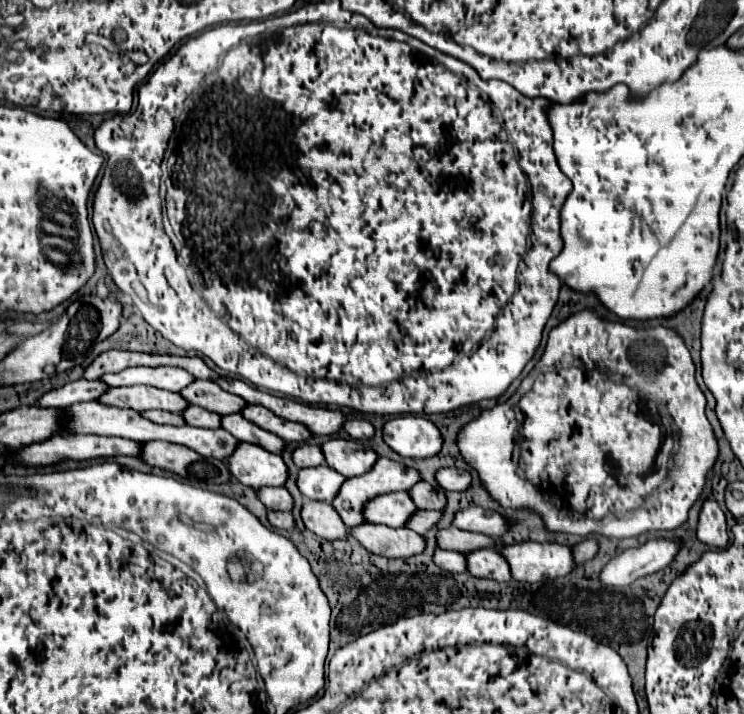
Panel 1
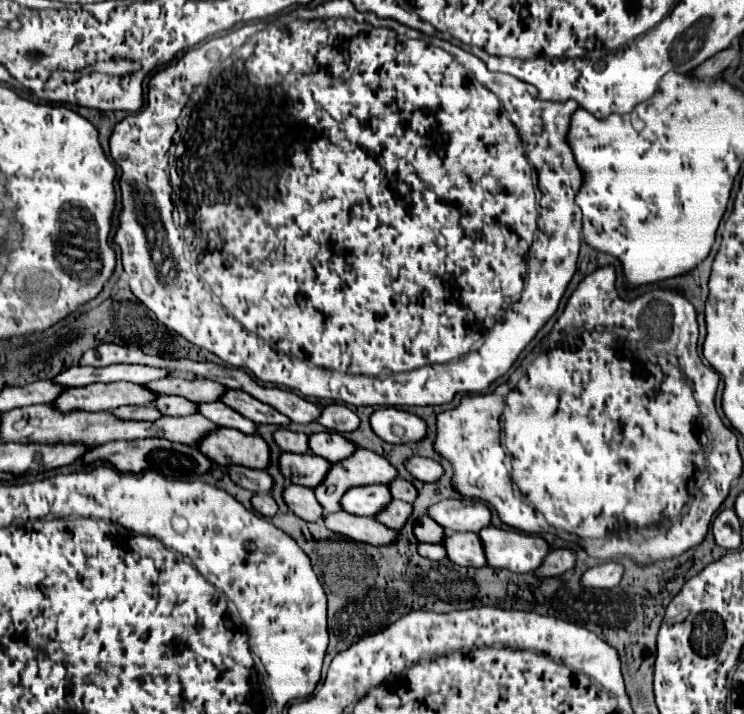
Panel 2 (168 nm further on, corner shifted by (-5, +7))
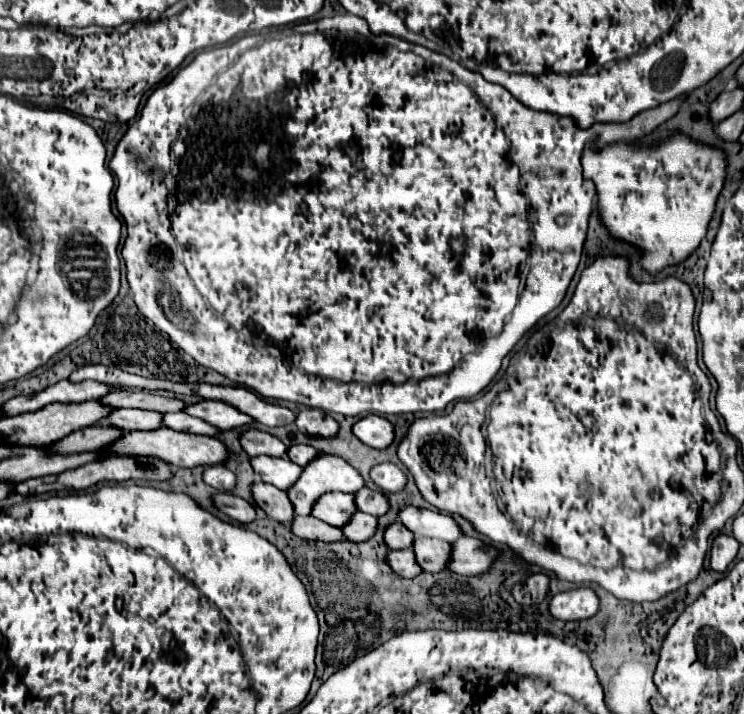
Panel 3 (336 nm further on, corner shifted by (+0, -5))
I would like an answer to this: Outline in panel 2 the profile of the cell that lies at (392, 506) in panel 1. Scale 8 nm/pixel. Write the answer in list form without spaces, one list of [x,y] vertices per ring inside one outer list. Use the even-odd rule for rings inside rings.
[[[384,484],[352,488],[344,494],[344,512],[356,516],[376,516],[392,502],[390,488]]]

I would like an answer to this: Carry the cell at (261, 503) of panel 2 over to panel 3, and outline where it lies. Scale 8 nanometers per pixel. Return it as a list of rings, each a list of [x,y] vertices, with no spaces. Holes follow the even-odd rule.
[[[219,492],[219,494],[211,496],[211,500],[219,512],[223,512],[225,516],[229,516],[235,522],[245,524],[245,522],[255,520],[255,506],[239,496],[235,496],[235,494]]]

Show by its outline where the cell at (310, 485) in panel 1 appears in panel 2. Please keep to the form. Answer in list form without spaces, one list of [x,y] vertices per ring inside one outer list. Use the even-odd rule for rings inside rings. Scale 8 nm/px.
[[[282,452],[280,472],[292,482],[308,488],[316,488],[328,476],[332,464],[316,454],[290,454]]]

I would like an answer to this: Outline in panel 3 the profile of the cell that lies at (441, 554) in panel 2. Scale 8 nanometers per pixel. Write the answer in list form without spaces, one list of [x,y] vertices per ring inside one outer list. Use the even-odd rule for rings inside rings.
[[[391,550],[387,554],[387,564],[401,578],[415,578],[421,574],[421,568],[415,564],[415,554],[411,550]]]

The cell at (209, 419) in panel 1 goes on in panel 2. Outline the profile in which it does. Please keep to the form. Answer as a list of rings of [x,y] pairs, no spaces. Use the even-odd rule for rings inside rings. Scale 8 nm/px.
[[[160,396],[156,406],[164,412],[164,416],[190,416],[198,412],[198,404],[184,400],[182,396]]]

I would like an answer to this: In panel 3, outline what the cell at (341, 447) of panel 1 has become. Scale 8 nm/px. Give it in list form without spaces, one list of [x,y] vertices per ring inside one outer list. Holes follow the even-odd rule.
[[[299,444],[299,446],[289,446],[289,448],[287,448],[287,458],[289,458],[291,462],[299,464],[299,466],[307,464],[307,460],[311,460],[311,456],[317,456],[317,454],[319,454],[319,452],[317,452],[315,448],[303,446],[303,444]]]

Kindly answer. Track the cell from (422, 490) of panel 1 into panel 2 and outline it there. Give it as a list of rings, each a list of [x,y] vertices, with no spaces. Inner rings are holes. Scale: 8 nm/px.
[[[396,478],[390,484],[390,488],[392,488],[392,498],[404,500],[404,502],[416,502],[416,498],[418,498],[418,490],[416,490],[416,486],[410,480]]]

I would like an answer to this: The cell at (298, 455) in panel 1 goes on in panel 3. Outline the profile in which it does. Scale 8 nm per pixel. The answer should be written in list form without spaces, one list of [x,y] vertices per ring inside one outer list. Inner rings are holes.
[[[257,428],[245,430],[243,436],[239,436],[239,442],[249,456],[261,456],[261,454],[285,456],[287,454],[287,446],[279,438],[275,438],[267,432],[261,432]]]

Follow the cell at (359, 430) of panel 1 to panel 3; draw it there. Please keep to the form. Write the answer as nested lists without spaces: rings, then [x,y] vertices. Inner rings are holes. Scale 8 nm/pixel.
[[[311,408],[301,410],[301,412],[297,414],[297,418],[295,418],[295,424],[297,424],[297,428],[299,428],[303,434],[323,436],[323,438],[335,436],[337,430],[339,430],[337,422],[335,422],[327,412],[311,410]]]

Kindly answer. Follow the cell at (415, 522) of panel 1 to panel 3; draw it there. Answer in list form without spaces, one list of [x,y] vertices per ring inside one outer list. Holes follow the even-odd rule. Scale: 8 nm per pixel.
[[[355,512],[351,516],[351,520],[345,526],[341,526],[341,532],[343,532],[343,538],[349,540],[349,542],[363,542],[363,540],[367,540],[369,536],[375,534],[375,528],[377,528],[375,516]]]

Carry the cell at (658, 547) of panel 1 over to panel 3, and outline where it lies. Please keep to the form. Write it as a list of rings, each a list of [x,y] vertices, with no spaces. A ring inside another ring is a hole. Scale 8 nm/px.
[[[577,588],[569,592],[559,592],[549,602],[549,612],[553,618],[571,622],[571,620],[587,620],[595,616],[599,608],[599,598],[591,588]]]

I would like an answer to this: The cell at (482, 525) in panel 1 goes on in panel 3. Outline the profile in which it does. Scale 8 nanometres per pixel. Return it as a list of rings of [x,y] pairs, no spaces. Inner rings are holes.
[[[405,506],[399,510],[399,520],[415,536],[423,536],[423,538],[431,536],[431,538],[441,538],[447,542],[457,540],[461,536],[457,522],[451,516],[437,510]]]

